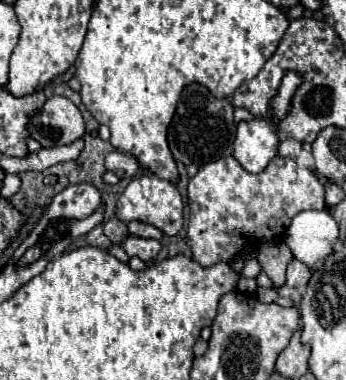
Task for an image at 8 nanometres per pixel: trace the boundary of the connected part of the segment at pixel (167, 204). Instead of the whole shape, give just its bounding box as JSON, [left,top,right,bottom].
[117,175,185,237]

